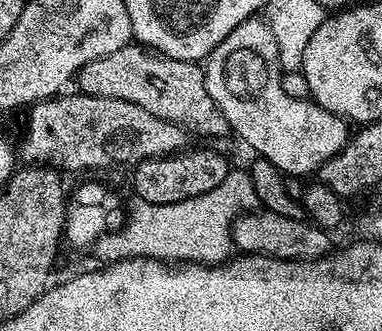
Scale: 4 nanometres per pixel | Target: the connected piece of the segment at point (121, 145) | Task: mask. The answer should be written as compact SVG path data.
M67 95L52 96L50 100L30 105L23 141L17 144L18 155L22 159L24 156L28 165L50 166L64 173L87 172L90 168L111 168L114 164L134 166L143 160L182 153L188 147L189 134L181 126L165 122L157 118L157 114L149 114L149 110L141 110L141 106L133 106L133 102Z

